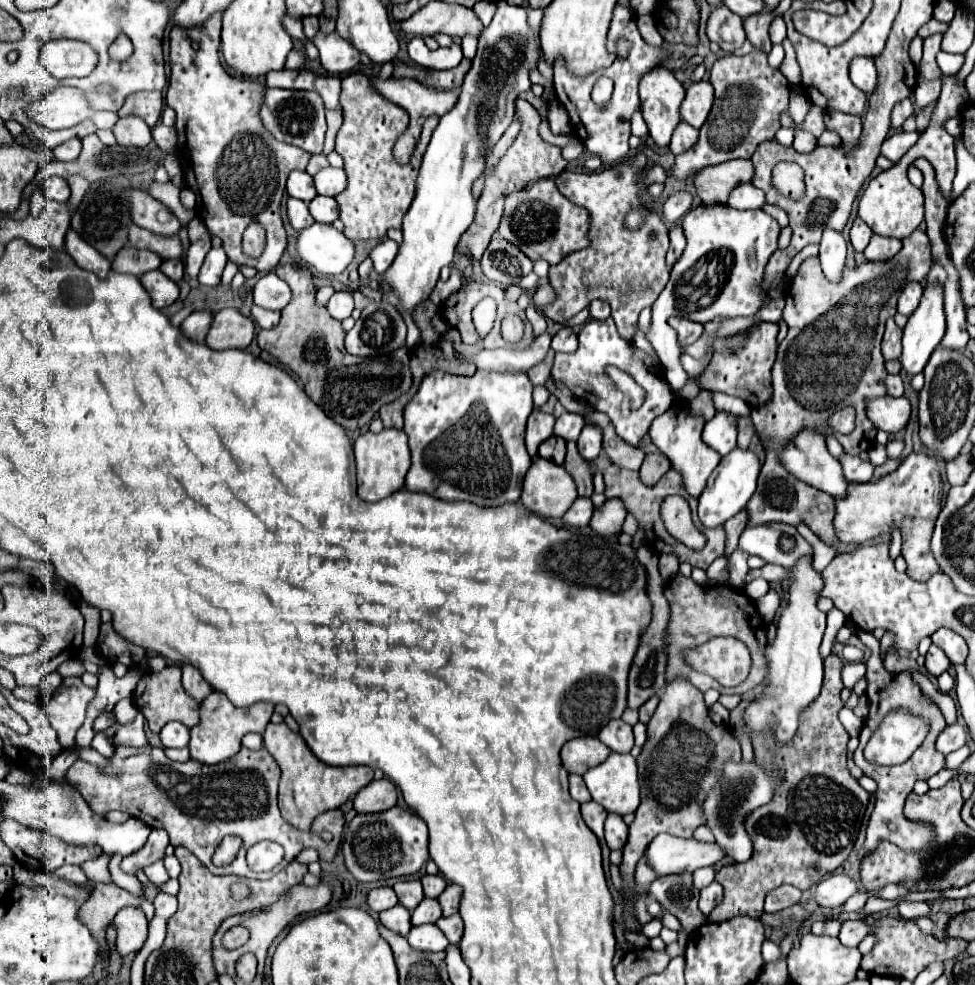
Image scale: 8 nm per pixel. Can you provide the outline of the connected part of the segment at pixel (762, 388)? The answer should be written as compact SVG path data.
M769 322L751 326L749 336L739 348L729 348L727 338L717 338L713 344L713 358L703 372L701 386L711 392L723 392L729 396L737 396L753 408L769 402L773 394L771 366L775 362L775 352L777 352L777 332L779 332L779 326L769 324Z

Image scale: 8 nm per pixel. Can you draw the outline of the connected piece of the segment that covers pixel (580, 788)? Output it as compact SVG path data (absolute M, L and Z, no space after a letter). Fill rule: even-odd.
M571 774L571 776L569 776L569 790L571 790L571 796L573 796L577 802L589 802L589 800L591 800L591 794L589 794L583 778L577 776L577 774Z

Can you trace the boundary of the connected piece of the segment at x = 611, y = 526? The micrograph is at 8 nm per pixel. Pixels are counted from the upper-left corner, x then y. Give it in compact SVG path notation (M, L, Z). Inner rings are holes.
M619 498L613 500L605 500L603 506L593 510L591 516L591 528L601 534L601 536L611 536L611 534L619 534L623 520L627 516L627 510L623 506L623 502Z

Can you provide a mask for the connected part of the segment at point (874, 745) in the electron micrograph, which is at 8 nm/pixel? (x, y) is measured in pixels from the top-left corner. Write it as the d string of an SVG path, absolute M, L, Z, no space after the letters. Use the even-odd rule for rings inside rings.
M907 712L889 714L871 736L865 758L875 764L893 766L905 762L925 740L927 724Z

